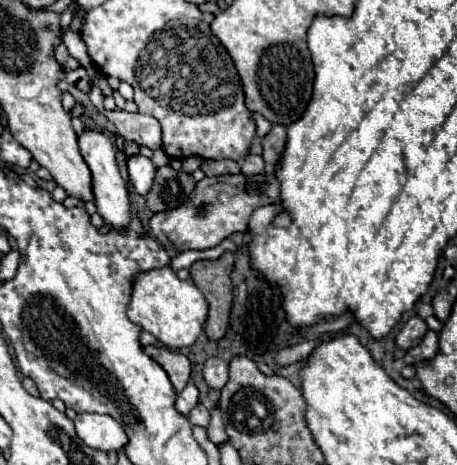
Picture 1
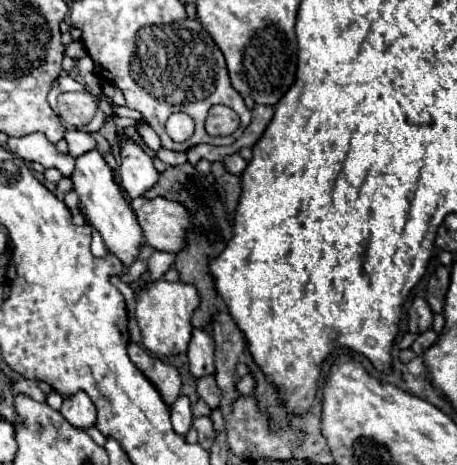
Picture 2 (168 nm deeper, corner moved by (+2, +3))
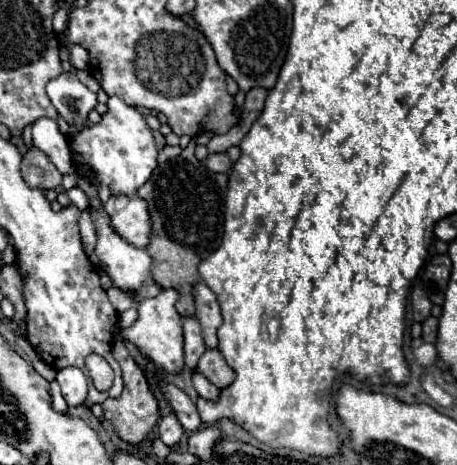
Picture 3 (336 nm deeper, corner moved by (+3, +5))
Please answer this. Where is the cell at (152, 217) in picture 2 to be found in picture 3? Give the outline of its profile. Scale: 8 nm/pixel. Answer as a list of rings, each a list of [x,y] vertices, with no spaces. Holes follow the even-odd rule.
[[[138,195],[110,197],[104,205],[106,215],[110,217],[110,227],[130,245],[146,247],[150,239],[150,215],[146,201]]]

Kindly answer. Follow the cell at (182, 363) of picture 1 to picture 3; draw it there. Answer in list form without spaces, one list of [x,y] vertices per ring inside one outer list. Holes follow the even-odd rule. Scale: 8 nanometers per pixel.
[[[116,341],[114,343],[114,359],[118,361],[118,365],[122,367],[122,379],[124,379],[124,389],[120,393],[120,397],[116,399],[106,399],[102,403],[102,409],[104,409],[104,417],[112,423],[116,435],[128,443],[128,445],[134,445],[134,447],[140,447],[142,441],[148,437],[148,433],[152,431],[152,427],[156,425],[158,421],[158,401],[156,397],[152,395],[150,387],[148,387],[148,381],[142,373],[142,369],[136,365],[136,361],[130,357],[130,353],[126,351],[124,343],[122,341]]]

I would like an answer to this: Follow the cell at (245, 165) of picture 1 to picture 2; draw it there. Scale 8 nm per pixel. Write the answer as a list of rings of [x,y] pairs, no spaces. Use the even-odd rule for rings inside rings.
[[[239,153],[229,155],[229,157],[223,161],[223,165],[225,165],[225,169],[227,169],[229,173],[233,173],[233,175],[241,175],[241,173],[247,169],[247,161],[245,161]]]

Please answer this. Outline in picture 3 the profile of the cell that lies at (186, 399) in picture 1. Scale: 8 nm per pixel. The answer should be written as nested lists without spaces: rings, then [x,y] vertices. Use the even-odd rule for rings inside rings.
[[[170,413],[170,415],[166,415],[166,417],[160,421],[160,425],[158,425],[158,433],[160,433],[160,439],[164,441],[164,445],[174,447],[174,445],[180,441],[184,429],[182,429],[180,421],[176,419],[176,415]]]

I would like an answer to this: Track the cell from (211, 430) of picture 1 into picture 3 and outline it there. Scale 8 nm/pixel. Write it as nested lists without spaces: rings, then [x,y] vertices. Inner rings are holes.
[[[206,349],[204,355],[198,361],[198,371],[204,373],[218,389],[230,385],[236,377],[236,373],[228,367],[222,353],[218,349]]]

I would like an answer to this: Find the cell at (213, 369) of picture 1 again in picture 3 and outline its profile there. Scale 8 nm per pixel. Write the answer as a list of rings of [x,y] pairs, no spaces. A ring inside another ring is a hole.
[[[184,317],[182,323],[184,323],[184,361],[186,367],[196,369],[198,359],[206,351],[206,345],[202,341],[202,331],[194,317]]]

